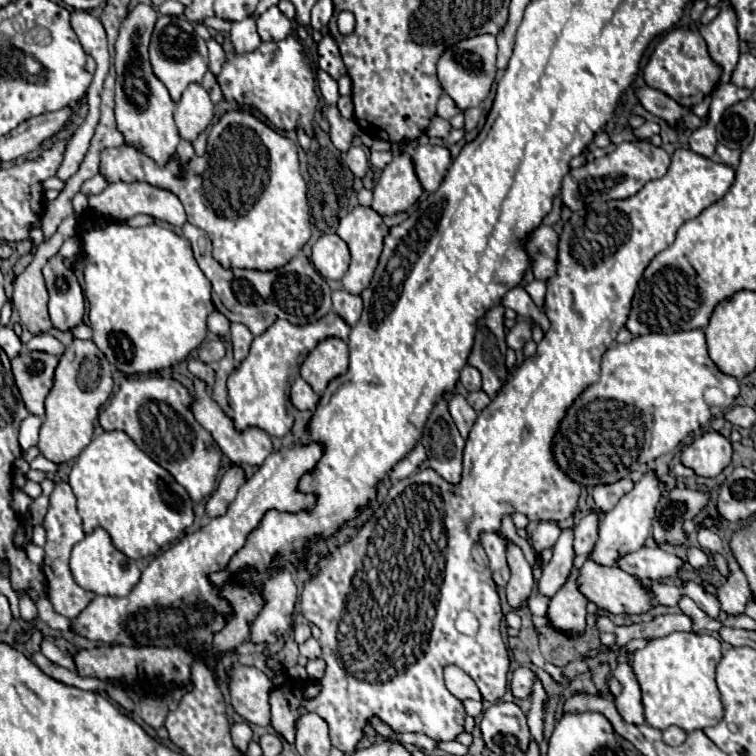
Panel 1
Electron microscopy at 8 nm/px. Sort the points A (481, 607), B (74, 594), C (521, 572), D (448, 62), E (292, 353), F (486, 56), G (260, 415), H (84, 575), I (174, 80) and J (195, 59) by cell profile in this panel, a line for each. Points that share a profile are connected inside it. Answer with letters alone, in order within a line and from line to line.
A
B
C
D F
E G
H
I J

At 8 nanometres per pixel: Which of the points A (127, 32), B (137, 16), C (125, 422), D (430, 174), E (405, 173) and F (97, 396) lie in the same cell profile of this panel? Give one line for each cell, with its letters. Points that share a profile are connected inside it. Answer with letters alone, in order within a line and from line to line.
A B
C
D
E
F

